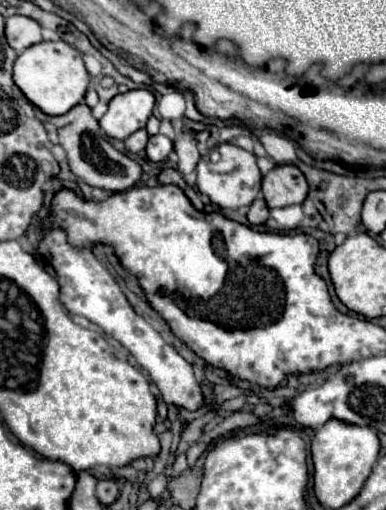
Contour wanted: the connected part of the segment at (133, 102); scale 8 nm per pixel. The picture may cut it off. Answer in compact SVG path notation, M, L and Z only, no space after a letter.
M146 89L120 93L108 103L108 111L100 119L100 127L112 139L126 139L146 125L152 115L154 101L154 95Z

